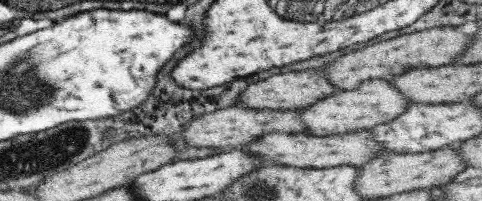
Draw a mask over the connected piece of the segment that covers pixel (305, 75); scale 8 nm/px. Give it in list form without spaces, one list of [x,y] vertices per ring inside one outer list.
[[[291,72],[291,74],[275,74],[269,76],[269,80],[259,80],[255,84],[249,84],[239,96],[237,102],[241,102],[245,108],[269,108],[269,110],[297,110],[297,108],[305,108],[309,104],[315,104],[321,100],[323,96],[331,94],[335,86],[329,86],[327,82],[323,82],[321,74],[313,74],[313,72]]]

